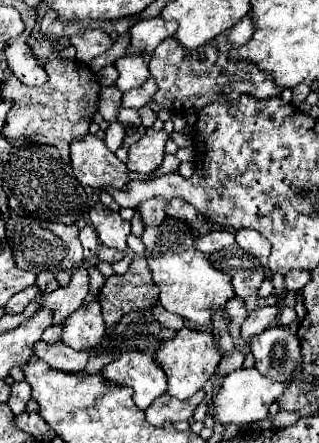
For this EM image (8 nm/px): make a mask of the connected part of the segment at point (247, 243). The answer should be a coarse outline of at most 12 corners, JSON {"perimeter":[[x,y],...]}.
{"perimeter":[[237,230],[235,238],[245,252],[259,258],[265,276],[273,272],[267,266],[269,242],[259,232]]}

